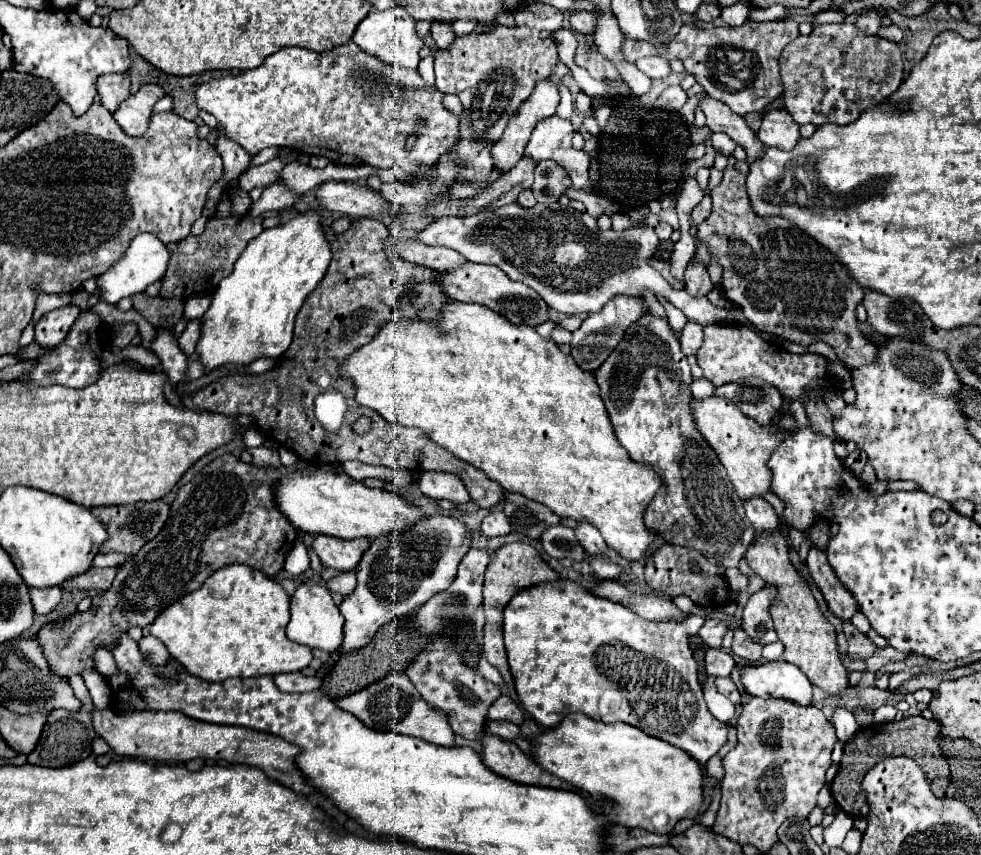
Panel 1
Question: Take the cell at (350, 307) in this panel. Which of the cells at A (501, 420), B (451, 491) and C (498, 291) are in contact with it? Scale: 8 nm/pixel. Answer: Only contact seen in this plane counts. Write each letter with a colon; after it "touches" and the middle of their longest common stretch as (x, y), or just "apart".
A: touches (407, 425)
B: touches (450, 473)
C: touches (442, 287)

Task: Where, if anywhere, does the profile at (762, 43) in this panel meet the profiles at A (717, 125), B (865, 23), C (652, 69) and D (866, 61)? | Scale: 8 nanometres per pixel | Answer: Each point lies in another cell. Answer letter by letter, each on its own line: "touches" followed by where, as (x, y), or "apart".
A: touches (726, 105)
B: apart
C: touches (653, 56)
D: touches (779, 63)

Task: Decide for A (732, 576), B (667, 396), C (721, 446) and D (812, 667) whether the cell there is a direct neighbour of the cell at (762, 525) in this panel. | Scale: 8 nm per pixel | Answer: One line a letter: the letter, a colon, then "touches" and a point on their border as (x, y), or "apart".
A: apart
B: touches (748, 518)
C: touches (753, 497)
D: touches (768, 534)

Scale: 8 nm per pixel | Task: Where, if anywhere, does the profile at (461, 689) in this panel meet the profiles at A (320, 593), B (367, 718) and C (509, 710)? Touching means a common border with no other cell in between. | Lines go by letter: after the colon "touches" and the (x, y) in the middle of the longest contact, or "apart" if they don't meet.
A: apart
B: touches (429, 703)
C: touches (492, 703)

